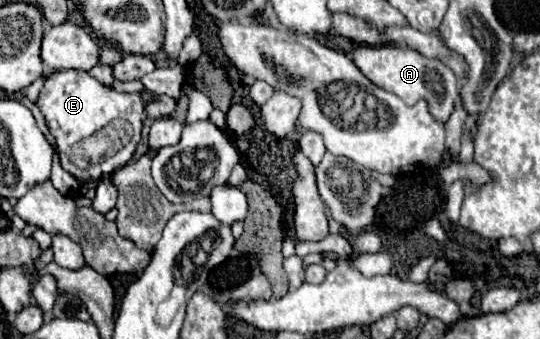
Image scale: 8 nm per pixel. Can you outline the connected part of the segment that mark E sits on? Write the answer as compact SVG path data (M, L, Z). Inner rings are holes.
M58 70L58 72L52 72L42 90L40 90L40 96L36 100L36 106L40 108L44 120L46 120L46 126L50 130L50 134L54 136L56 140L56 150L58 150L58 156L60 156L60 164L66 172L70 172L78 182L88 182L88 180L98 180L102 178L104 174L112 174L116 168L122 168L134 154L136 150L136 144L140 142L140 130L142 130L142 118L144 118L144 104L142 104L142 98L138 92L134 94L124 94L124 92L116 92L114 88L108 88L104 84L100 84L98 80L90 78L86 72L82 70ZM116 118L122 118L126 122L132 124L134 128L134 136L132 140L122 146L116 154L108 156L106 160L102 160L100 164L96 166L90 166L86 170L80 170L76 168L68 154L70 154L70 148L96 134L100 128L104 128L110 120L116 120Z

